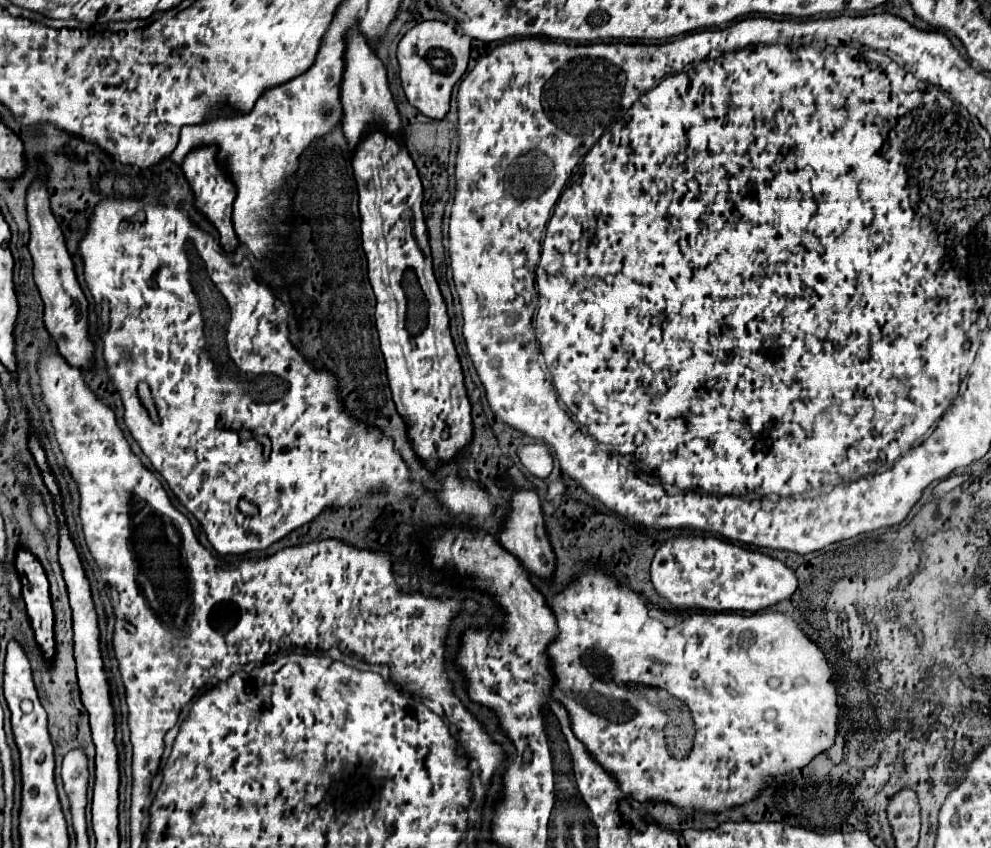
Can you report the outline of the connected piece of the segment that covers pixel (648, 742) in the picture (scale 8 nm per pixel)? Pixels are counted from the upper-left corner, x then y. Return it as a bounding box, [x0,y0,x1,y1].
[547,571,837,815]

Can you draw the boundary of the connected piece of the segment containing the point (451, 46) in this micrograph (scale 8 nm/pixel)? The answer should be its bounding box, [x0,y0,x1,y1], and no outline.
[397,21,471,119]

